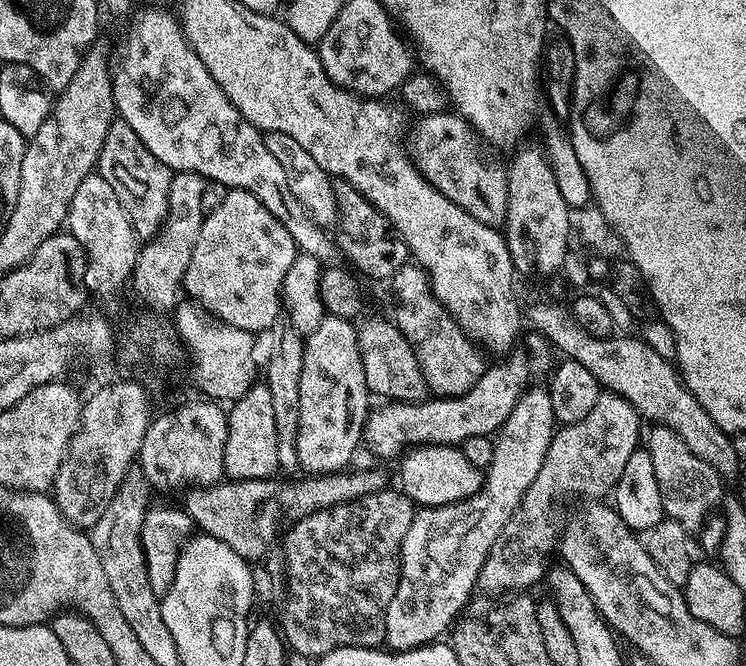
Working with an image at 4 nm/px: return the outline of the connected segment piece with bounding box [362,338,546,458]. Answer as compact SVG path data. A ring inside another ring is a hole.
M535 338L528 344L528 348L523 342L517 343L503 357L501 364L485 367L482 378L472 389L461 396L442 396L439 398L429 398L422 400L418 404L406 404L403 402L384 402L381 408L373 407L368 413L368 421L364 423L363 443L368 444L368 448L376 456L399 457L409 446L423 446L425 444L446 444L449 446L459 446L466 438L475 436L492 436L499 432L500 428L510 418L514 406L519 402L521 396L530 388L528 379L532 376L532 363L540 356L540 351L546 348L545 341Z

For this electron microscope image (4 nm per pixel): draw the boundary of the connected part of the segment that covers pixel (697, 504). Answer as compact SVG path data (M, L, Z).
M663 426L651 430L653 432L646 436L646 451L650 454L650 462L654 462L654 478L658 482L664 515L686 529L699 529L715 509L712 507L715 504L717 507L725 495L726 489L720 485L723 484L722 478L713 468L706 466L698 454L692 453L690 446L686 446L686 442L682 442L674 430Z

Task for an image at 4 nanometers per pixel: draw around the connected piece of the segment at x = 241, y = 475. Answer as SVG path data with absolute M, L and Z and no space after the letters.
M263 382L253 383L246 394L231 401L227 409L228 433L226 434L226 454L224 455L224 474L230 480L267 480L280 472L278 466L278 430L274 427L274 406L270 402L270 390Z

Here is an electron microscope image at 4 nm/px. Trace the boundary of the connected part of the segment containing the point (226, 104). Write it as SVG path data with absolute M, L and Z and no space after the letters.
M144 8L134 13L128 24L128 33L124 36L120 61L115 62L110 73L112 101L116 103L119 119L125 120L130 130L138 134L146 150L150 150L158 162L171 168L173 173L193 172L203 176L205 181L222 182L230 190L241 188L254 194L254 198L258 198L258 202L262 202L262 206L266 206L266 210L270 210L270 214L274 214L274 218L286 226L300 252L310 254L321 262L335 261L332 259L338 256L338 248L333 237L325 229L319 228L302 202L294 198L294 190L290 190L290 182L286 182L286 170L282 170L282 162L270 154L267 139L259 128L238 114L230 98L226 98L222 86L214 82L210 70L206 70L202 58L198 58L190 46L179 19L173 13L171 16L160 8Z

